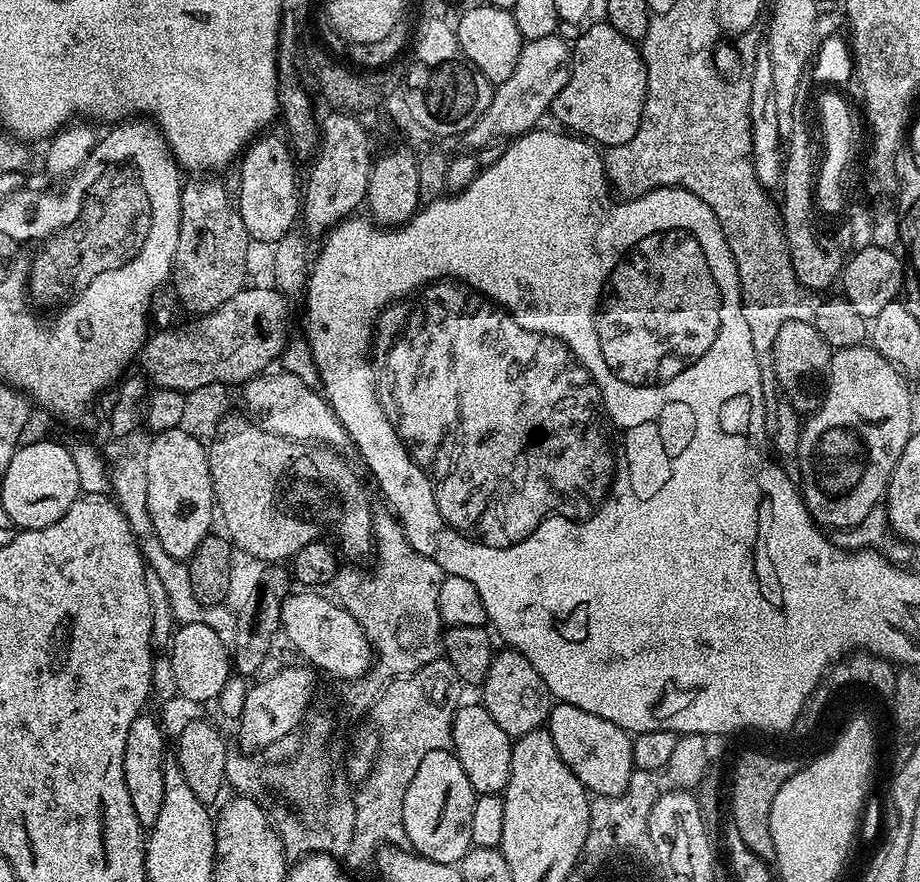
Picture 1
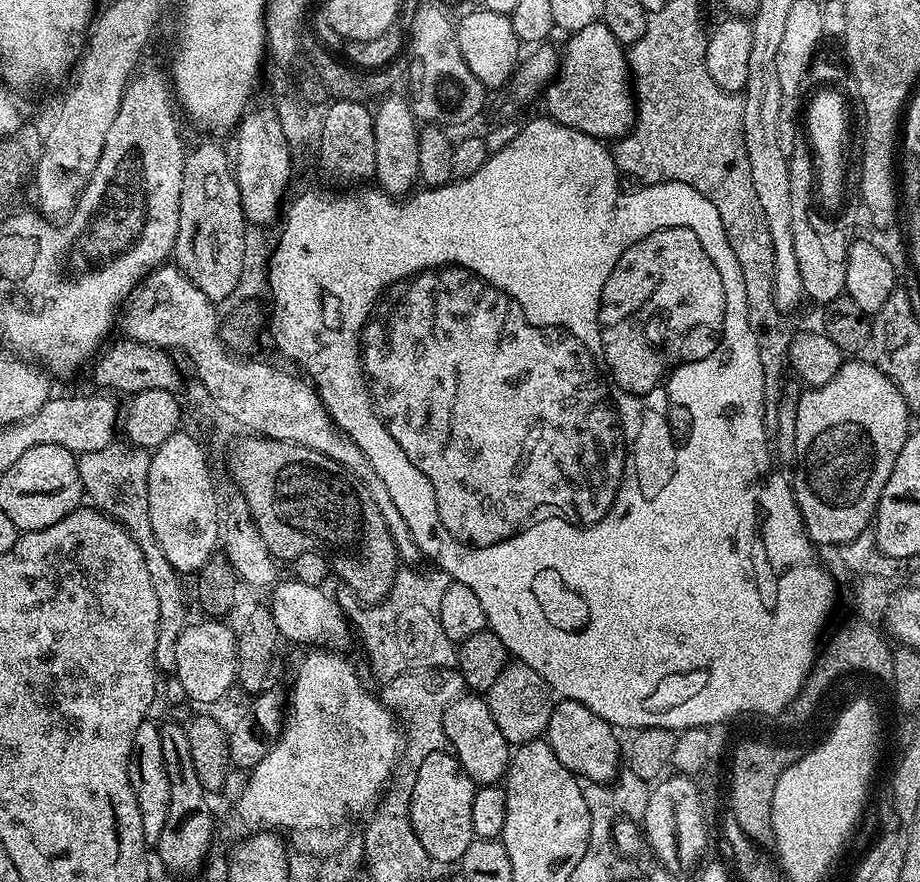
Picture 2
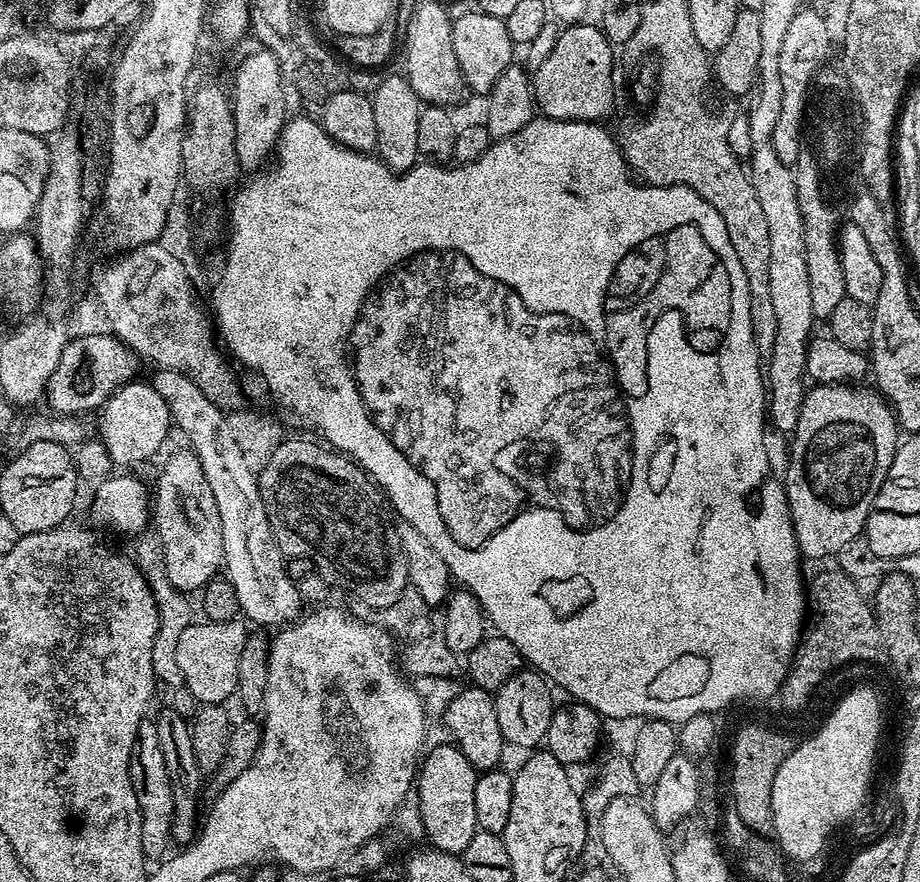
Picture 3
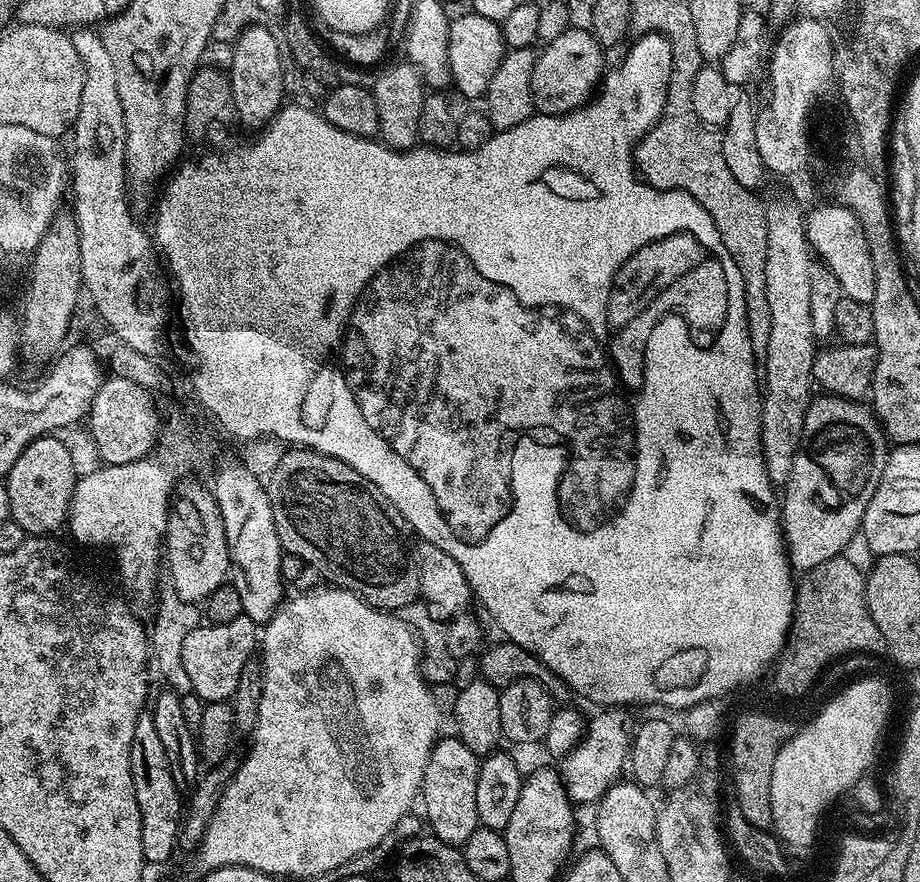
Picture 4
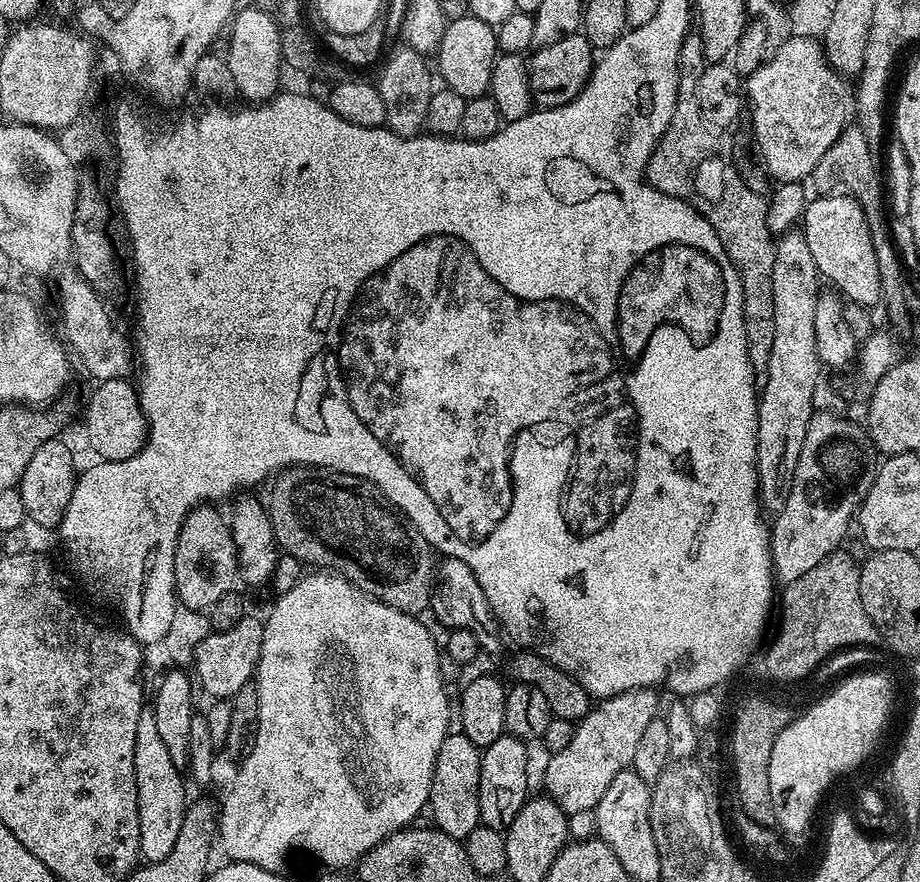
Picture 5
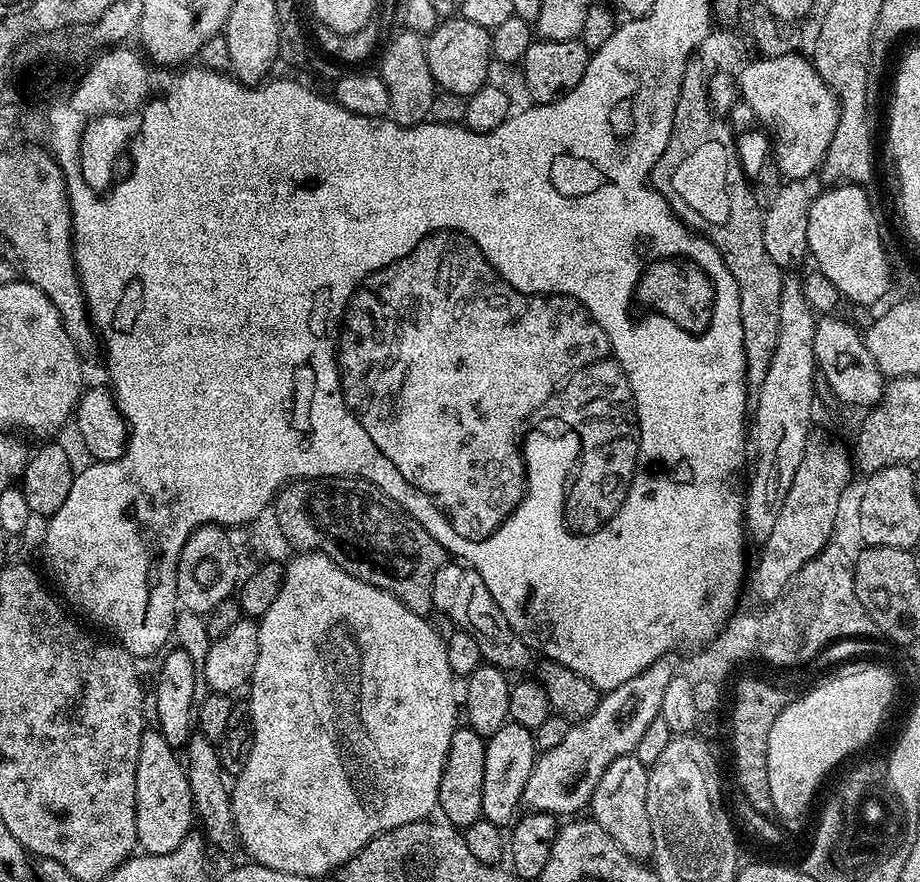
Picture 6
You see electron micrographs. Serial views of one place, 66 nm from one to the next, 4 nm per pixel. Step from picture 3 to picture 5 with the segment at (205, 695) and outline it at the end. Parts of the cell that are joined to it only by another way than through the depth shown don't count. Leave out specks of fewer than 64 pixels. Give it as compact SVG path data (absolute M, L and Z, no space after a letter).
M245 614L234 626L221 632L209 631L206 638L202 638L200 645L194 653L194 680L208 696L216 696L217 701L224 702L242 686L246 686L253 679L256 671L256 663L260 660L262 650L262 634L264 625L261 617Z

